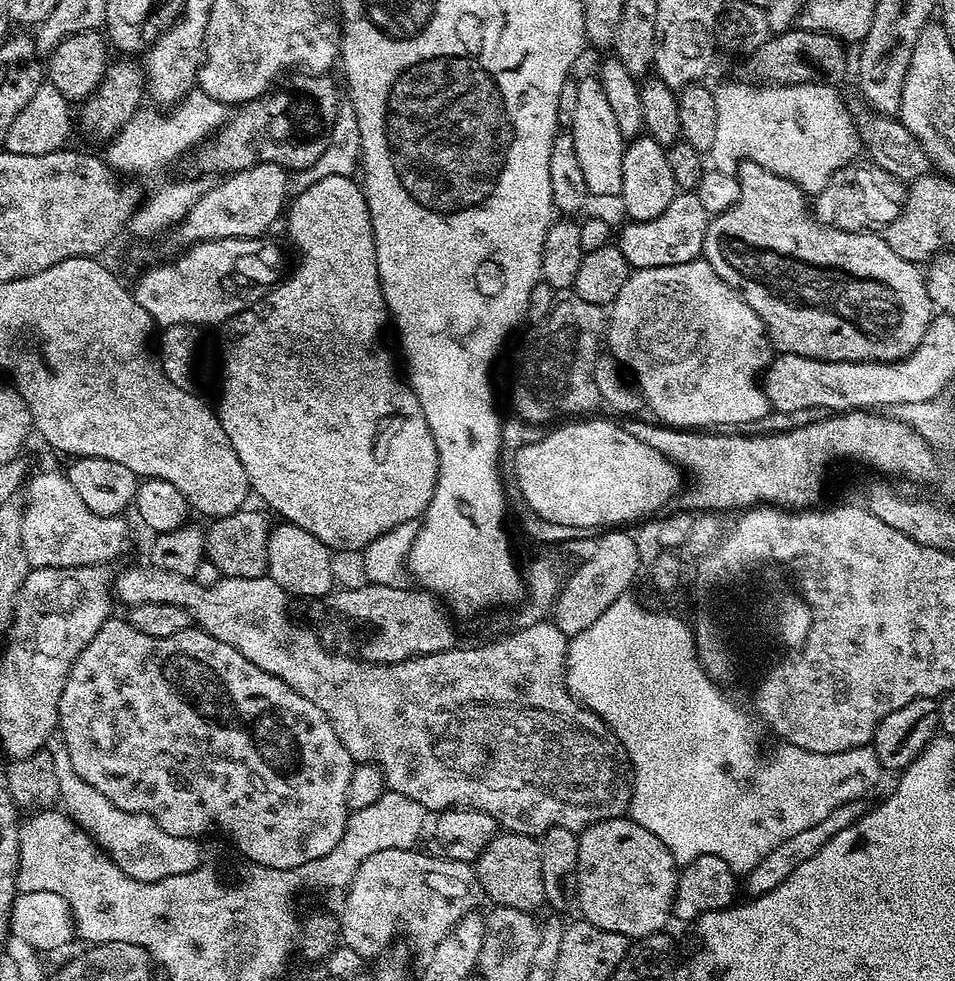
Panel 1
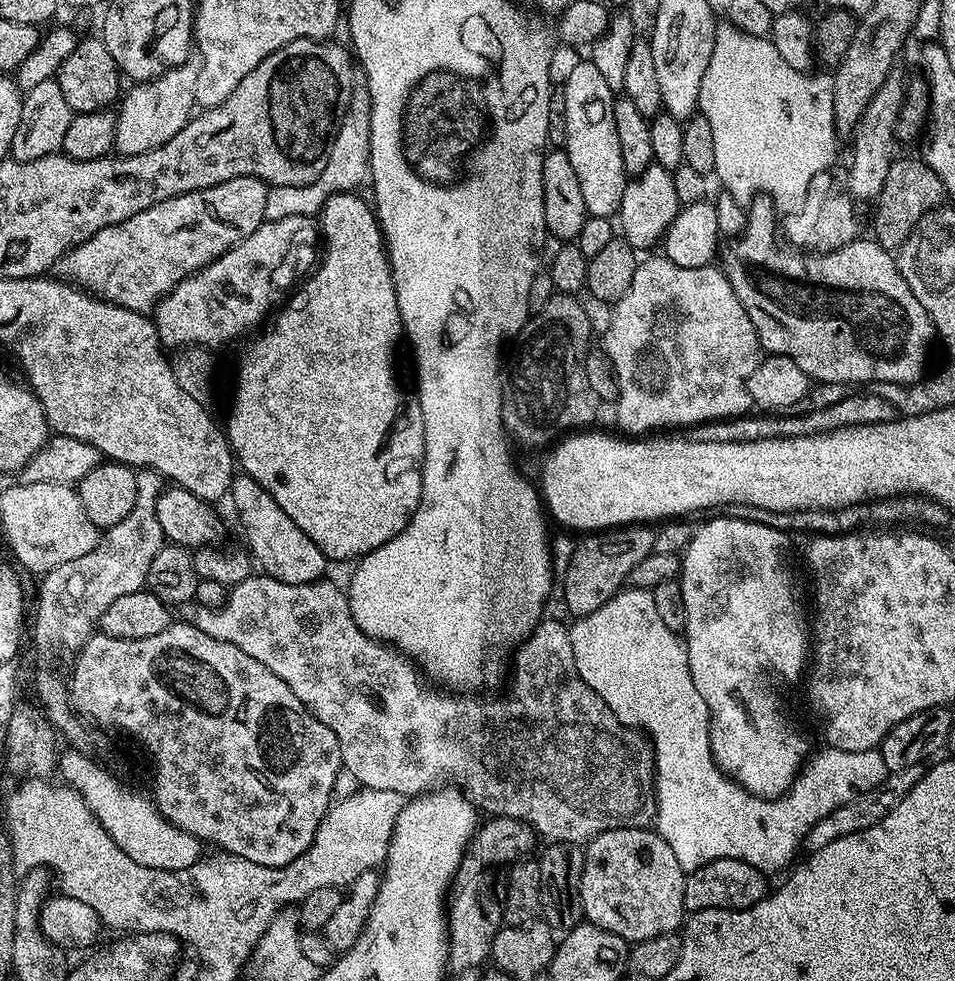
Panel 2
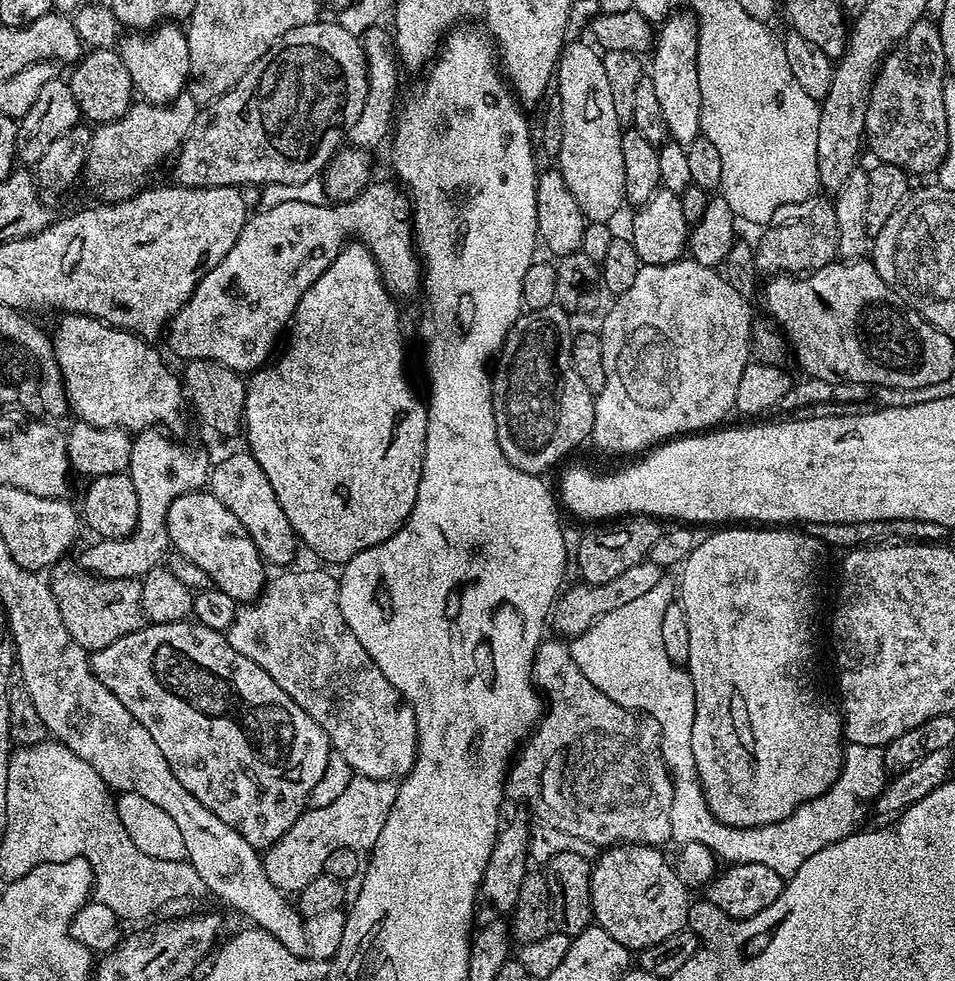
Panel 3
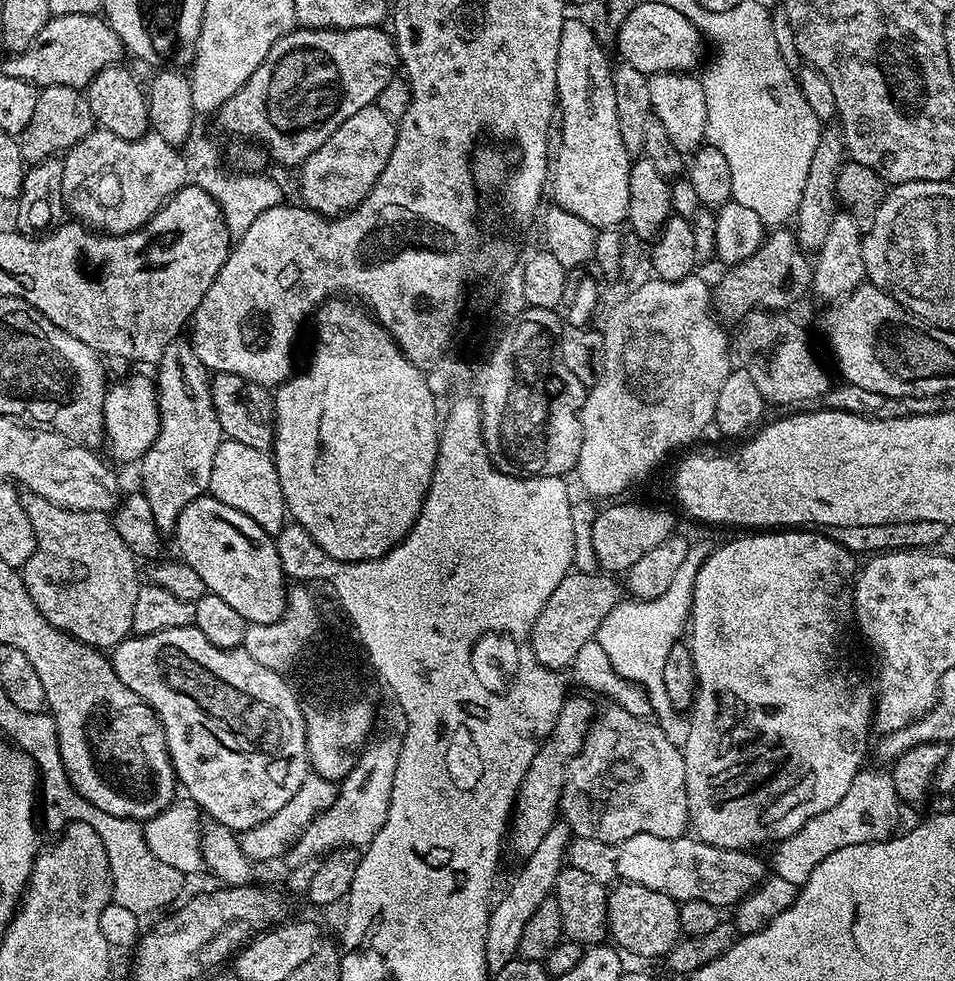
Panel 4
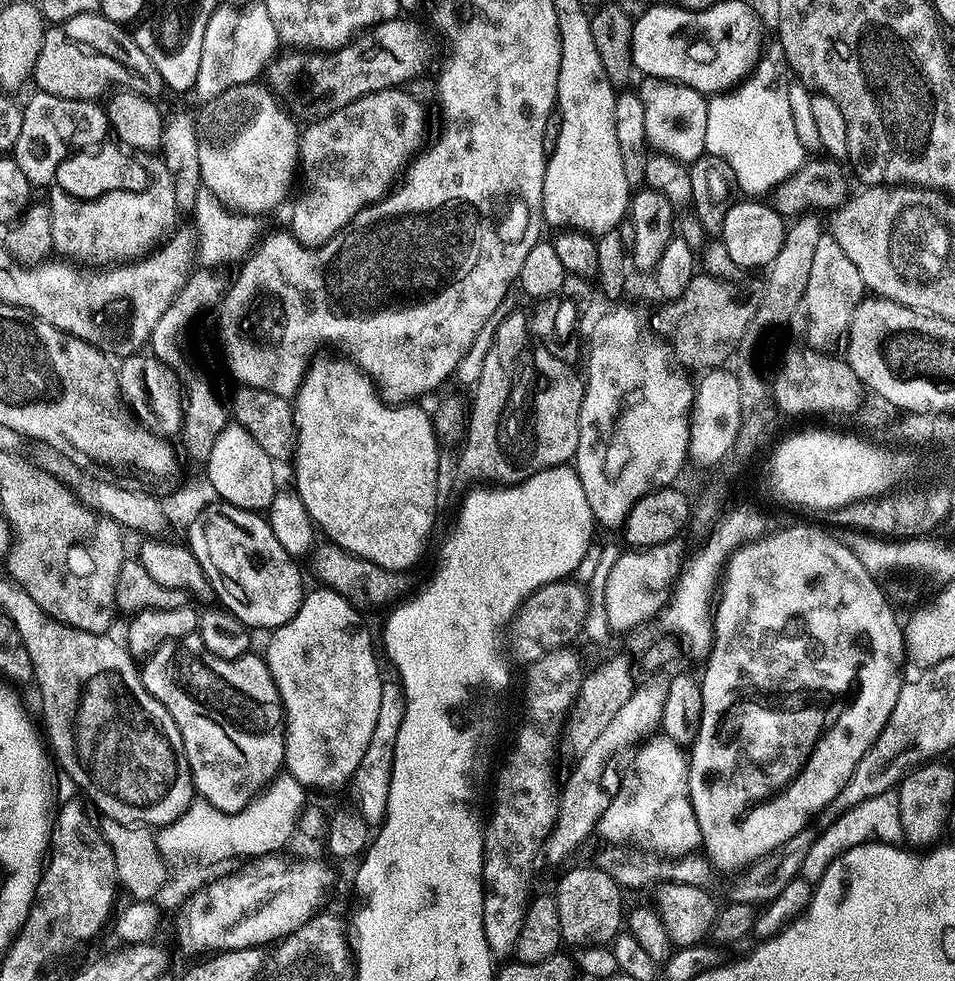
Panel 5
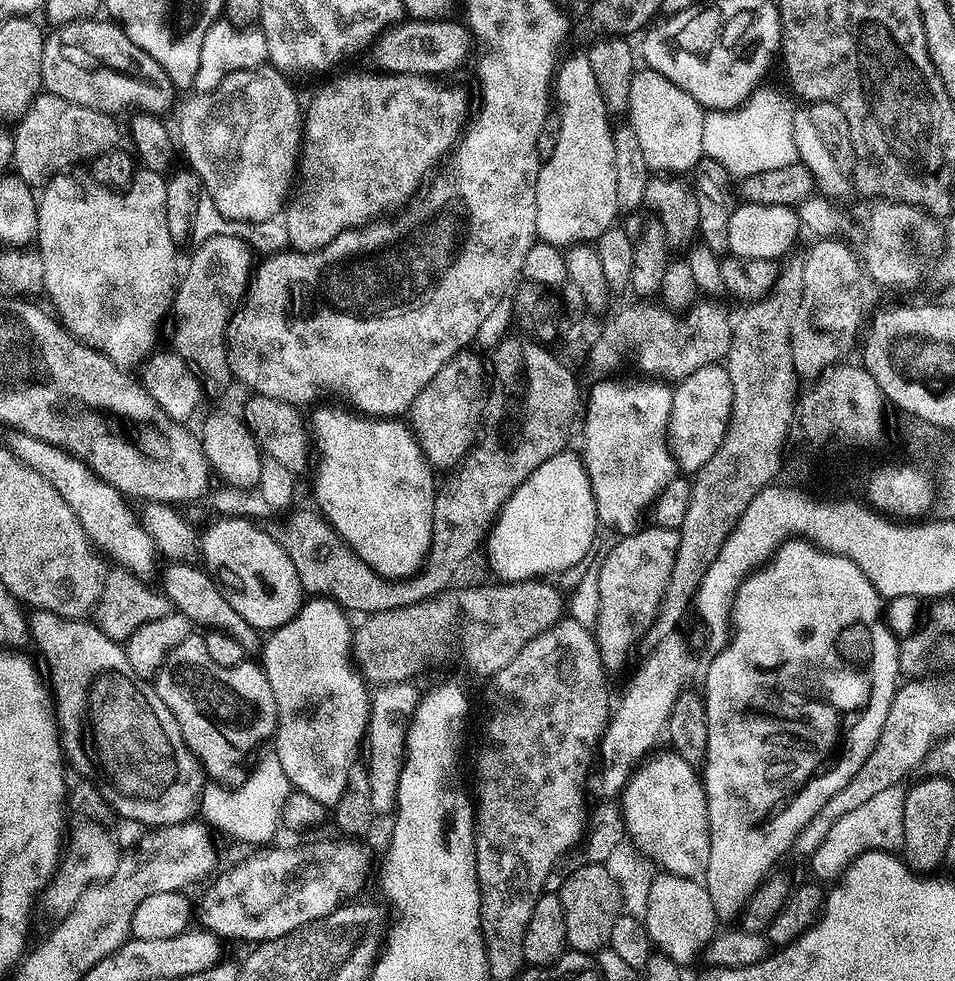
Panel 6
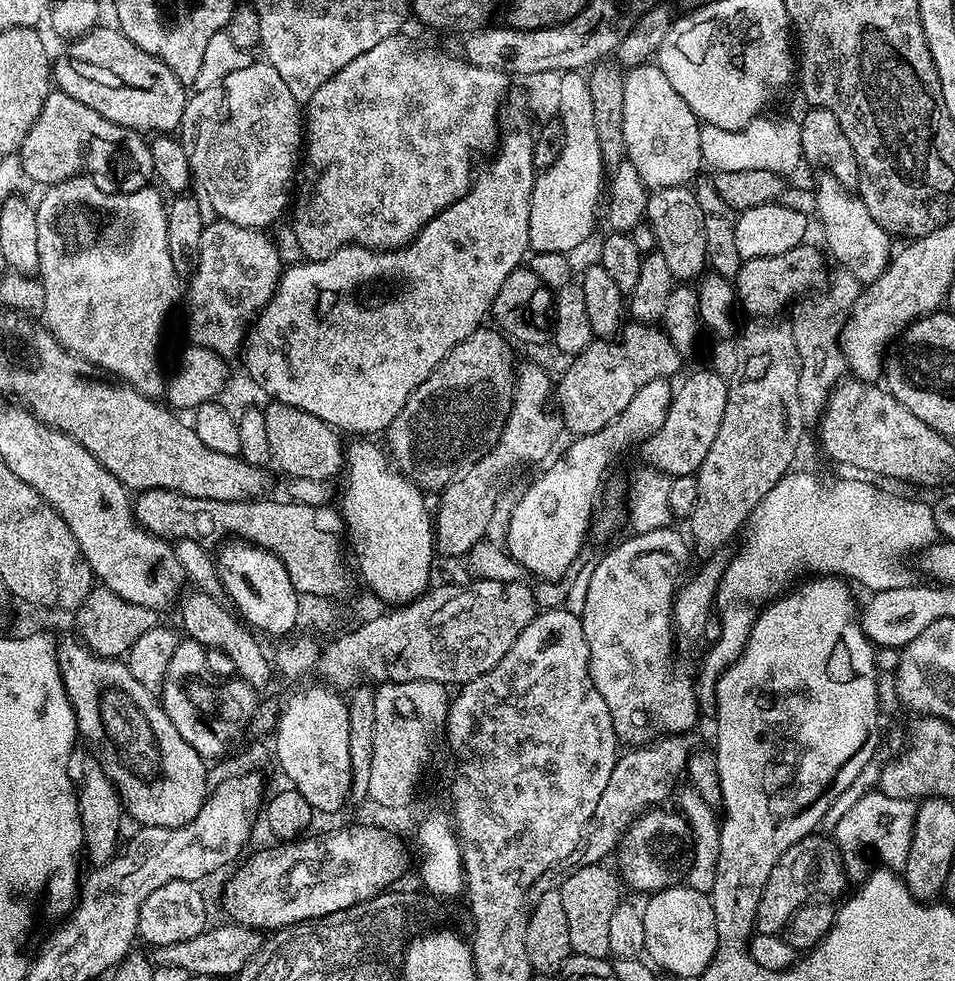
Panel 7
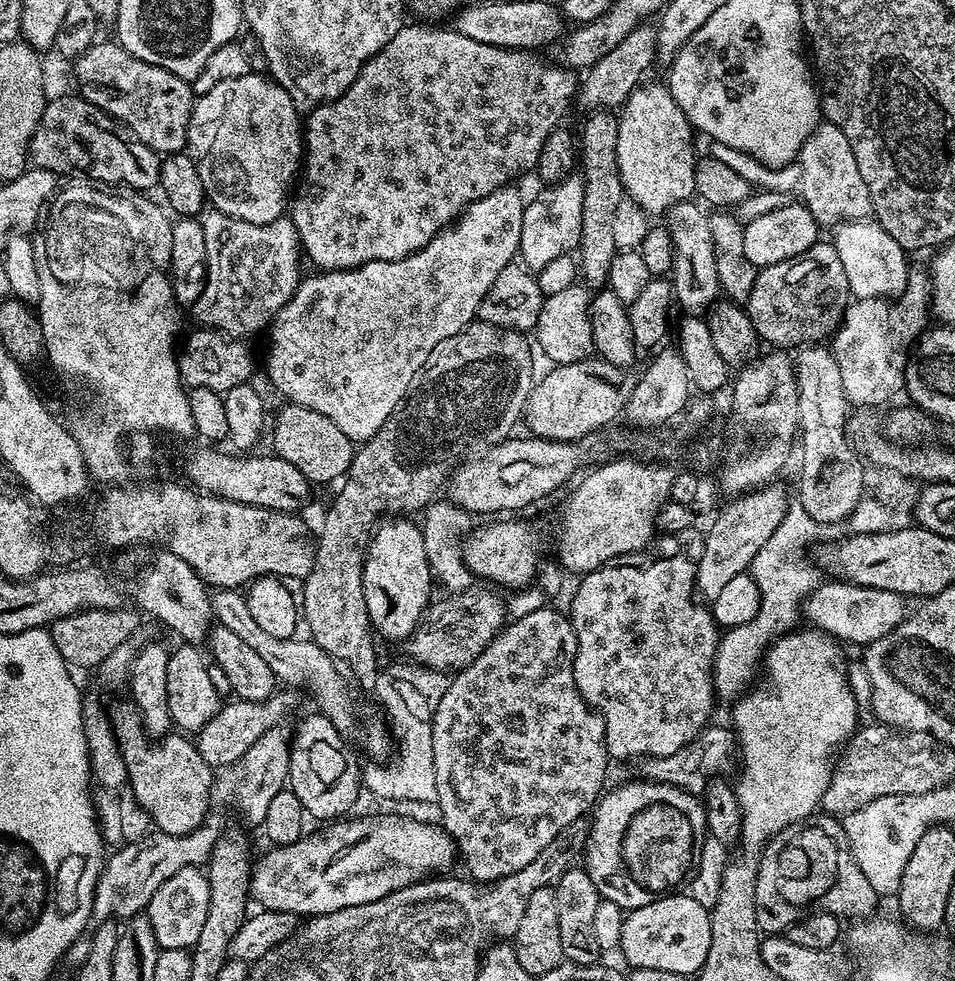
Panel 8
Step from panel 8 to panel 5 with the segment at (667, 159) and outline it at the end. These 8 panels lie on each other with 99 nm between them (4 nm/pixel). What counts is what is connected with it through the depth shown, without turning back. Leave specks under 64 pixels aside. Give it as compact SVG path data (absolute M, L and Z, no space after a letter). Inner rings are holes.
M648 78L643 82L645 84L639 85L638 91L646 106L646 138L649 145L685 162L697 160L705 155L708 117L708 100L705 93L685 84L675 84L673 80Z

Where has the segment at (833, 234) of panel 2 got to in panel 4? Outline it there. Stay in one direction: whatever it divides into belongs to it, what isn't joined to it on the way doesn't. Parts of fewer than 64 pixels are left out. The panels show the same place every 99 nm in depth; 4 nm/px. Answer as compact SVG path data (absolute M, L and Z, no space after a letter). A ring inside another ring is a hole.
M780 226L769 231L760 248L741 264L731 265L728 272L712 288L712 302L719 319L743 321L757 310L788 310L792 300L800 300L812 286L813 261L796 241L795 231Z

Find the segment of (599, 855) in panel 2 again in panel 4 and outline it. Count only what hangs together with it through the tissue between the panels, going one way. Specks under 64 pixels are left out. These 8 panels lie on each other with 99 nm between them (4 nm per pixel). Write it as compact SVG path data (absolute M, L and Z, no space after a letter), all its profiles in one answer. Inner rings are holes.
M620 882L608 894L608 931L617 945L628 944L628 948L636 956L645 956L652 960L655 956L667 957L668 952L682 939L680 926L680 904L669 898L664 892L652 890L631 882Z

